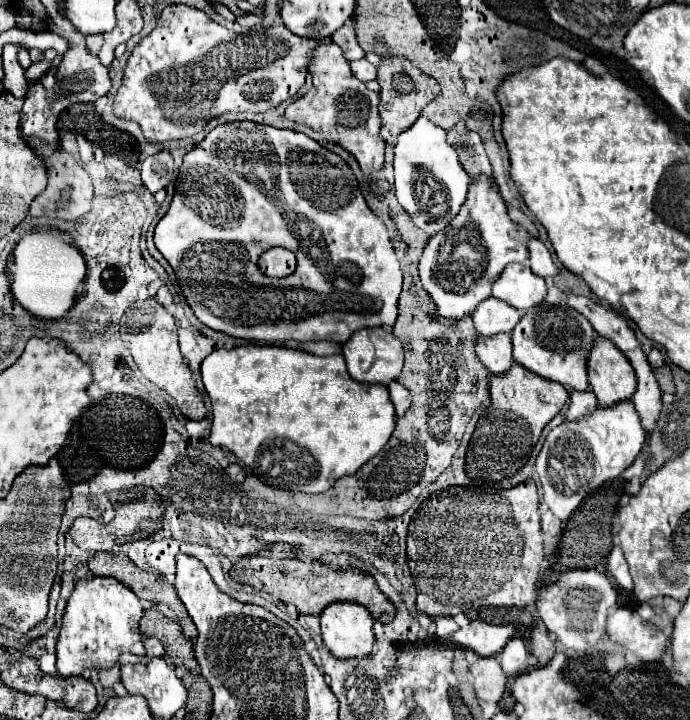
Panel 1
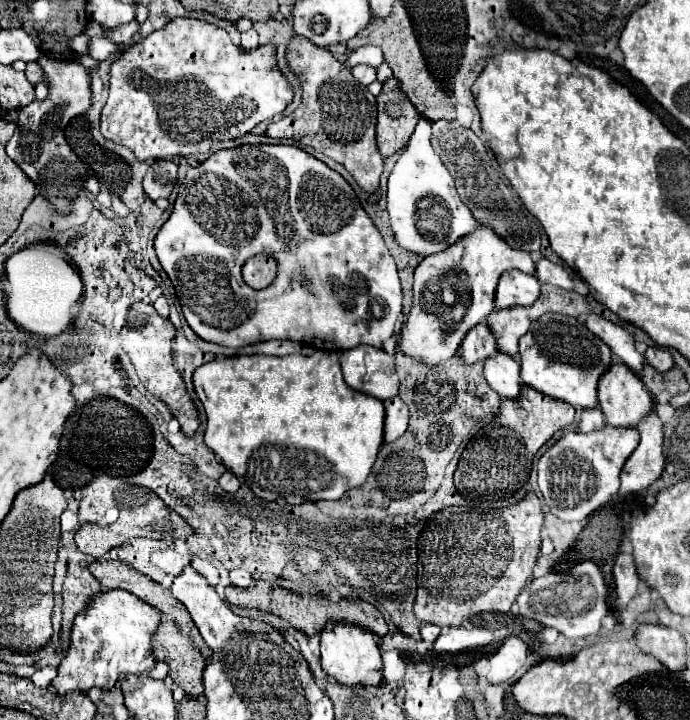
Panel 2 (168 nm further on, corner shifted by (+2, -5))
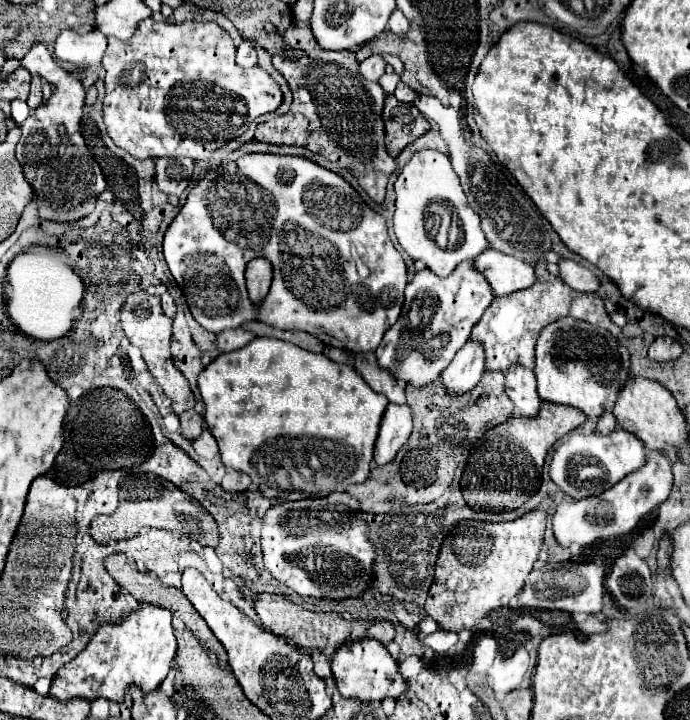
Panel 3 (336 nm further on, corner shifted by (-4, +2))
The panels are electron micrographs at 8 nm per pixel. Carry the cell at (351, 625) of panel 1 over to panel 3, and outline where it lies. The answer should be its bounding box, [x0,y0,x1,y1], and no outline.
[332,639,406,703]

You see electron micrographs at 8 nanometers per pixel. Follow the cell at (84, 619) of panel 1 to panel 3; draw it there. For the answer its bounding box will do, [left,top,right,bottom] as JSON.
[50,603,176,703]

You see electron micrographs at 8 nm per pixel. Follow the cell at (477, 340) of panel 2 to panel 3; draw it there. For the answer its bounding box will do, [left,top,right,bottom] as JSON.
[442,339,484,393]

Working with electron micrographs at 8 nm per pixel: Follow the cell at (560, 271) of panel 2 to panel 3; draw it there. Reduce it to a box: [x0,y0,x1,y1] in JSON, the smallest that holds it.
[558,259,600,291]

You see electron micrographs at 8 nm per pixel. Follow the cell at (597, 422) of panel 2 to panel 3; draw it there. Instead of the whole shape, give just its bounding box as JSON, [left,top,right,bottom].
[596,411,618,435]

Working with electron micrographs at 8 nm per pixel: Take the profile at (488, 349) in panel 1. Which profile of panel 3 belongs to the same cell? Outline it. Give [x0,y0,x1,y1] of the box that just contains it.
[504,365,540,417]

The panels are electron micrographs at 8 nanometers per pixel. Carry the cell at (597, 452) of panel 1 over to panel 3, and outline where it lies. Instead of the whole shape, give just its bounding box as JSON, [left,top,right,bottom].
[550,429,646,501]

